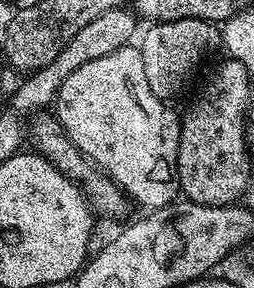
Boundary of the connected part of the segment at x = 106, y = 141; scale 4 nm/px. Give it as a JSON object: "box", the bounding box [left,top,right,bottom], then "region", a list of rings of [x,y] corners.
{"box":[55,45,181,209],"region":[[[128,45],[75,69],[57,91],[55,116],[74,145],[109,175],[133,203],[142,203],[145,209],[156,209],[173,203],[179,195],[175,176],[181,121],[178,112],[173,112],[169,106],[166,100],[157,97],[147,85],[140,46]]]}

